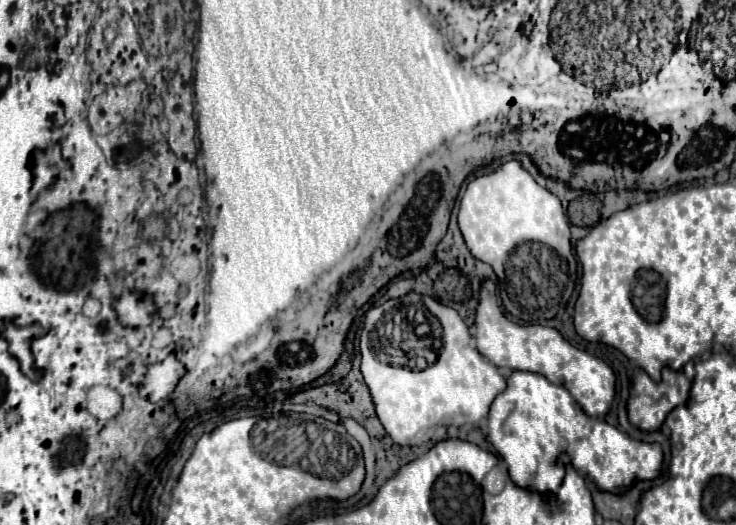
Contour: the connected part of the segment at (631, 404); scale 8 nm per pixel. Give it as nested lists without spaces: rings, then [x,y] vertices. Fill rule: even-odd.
[[[666,367],[666,369],[662,371],[662,381],[656,383],[656,381],[652,381],[652,379],[648,377],[646,371],[640,369],[640,371],[636,373],[636,377],[634,377],[634,381],[632,381],[630,397],[628,397],[628,401],[626,401],[628,419],[630,419],[632,425],[636,425],[636,427],[640,427],[640,429],[644,429],[644,431],[656,431],[656,429],[660,429],[660,425],[664,423],[666,415],[668,415],[674,407],[686,403],[688,395],[690,395],[690,379],[686,379],[686,375],[684,375],[682,371],[674,371],[674,369],[668,369],[668,367]]]

